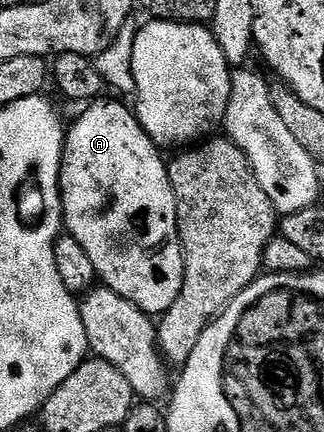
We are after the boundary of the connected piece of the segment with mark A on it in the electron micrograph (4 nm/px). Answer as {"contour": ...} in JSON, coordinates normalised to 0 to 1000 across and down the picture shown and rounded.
{"contour":[[[293,231],[262,248],[265,255],[228,285],[213,285],[204,301],[204,331],[191,345],[191,405],[185,407],[185,435],[191,438],[191,512],[201,539],[219,542],[247,574],[272,583],[272,602],[284,602],[284,620],[296,620],[312,660],[327,662],[346,676],[358,676],[383,694],[420,704],[448,727],[497,731],[543,704],[543,685],[556,685],[556,667],[568,657],[568,602],[562,567],[549,553],[549,493],[543,491],[543,454],[531,444],[525,424],[525,396],[515,368],[500,368],[503,350],[444,306],[444,296],[426,285],[426,266],[401,255],[377,236],[327,236],[330,231]]]}

